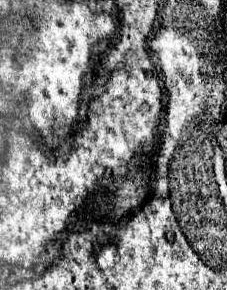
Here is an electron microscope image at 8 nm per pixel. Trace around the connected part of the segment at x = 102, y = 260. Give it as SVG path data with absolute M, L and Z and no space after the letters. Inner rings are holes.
M110 244L105 245L102 247L100 253L95 255L97 265L99 265L101 269L111 269L111 265L113 265L115 259L117 259L117 251L115 251L115 247L110 246Z

